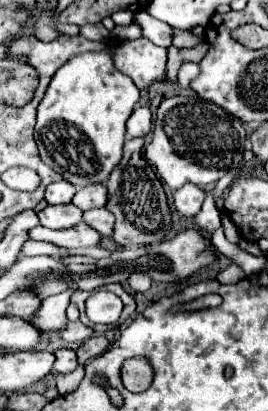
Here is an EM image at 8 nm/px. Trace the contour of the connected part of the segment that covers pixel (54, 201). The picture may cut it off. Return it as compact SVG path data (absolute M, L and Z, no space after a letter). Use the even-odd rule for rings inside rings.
M58 181L46 187L46 201L48 205L66 205L72 201L74 193L76 193L76 187L72 187L72 183Z

